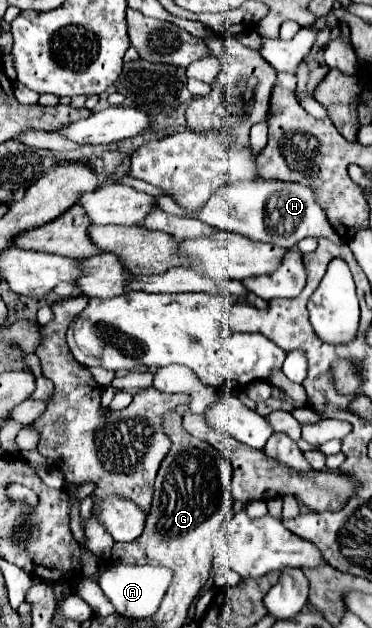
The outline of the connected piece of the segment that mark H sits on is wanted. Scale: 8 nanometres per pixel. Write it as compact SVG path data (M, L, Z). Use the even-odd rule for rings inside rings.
M258 178L256 182L236 182L236 186L224 186L212 194L212 198L196 212L184 210L182 206L176 206L176 202L170 196L158 196L158 206L170 214L182 216L182 218L198 218L206 224L212 224L218 230L236 232L252 240L260 242L272 242L282 248L292 248L296 242L300 242L306 236L324 236L338 246L344 246L346 242L332 230L328 218L324 218L322 206L316 202L316 194L308 190L308 186L300 186L298 182L280 182L280 180L264 180Z

